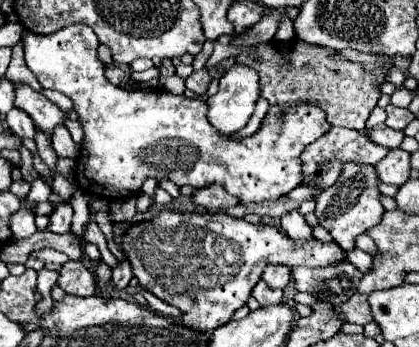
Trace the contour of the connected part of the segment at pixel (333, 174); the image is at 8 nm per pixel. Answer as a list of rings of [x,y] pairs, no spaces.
[[[332,128],[328,134],[324,134],[320,140],[312,142],[304,152],[302,152],[302,168],[304,168],[304,184],[320,184],[322,188],[328,188],[332,182],[336,182],[340,174],[340,166],[348,160],[354,162],[366,162],[366,164],[378,164],[390,148],[372,144],[372,140],[366,138],[362,130],[348,130],[348,128]]]

